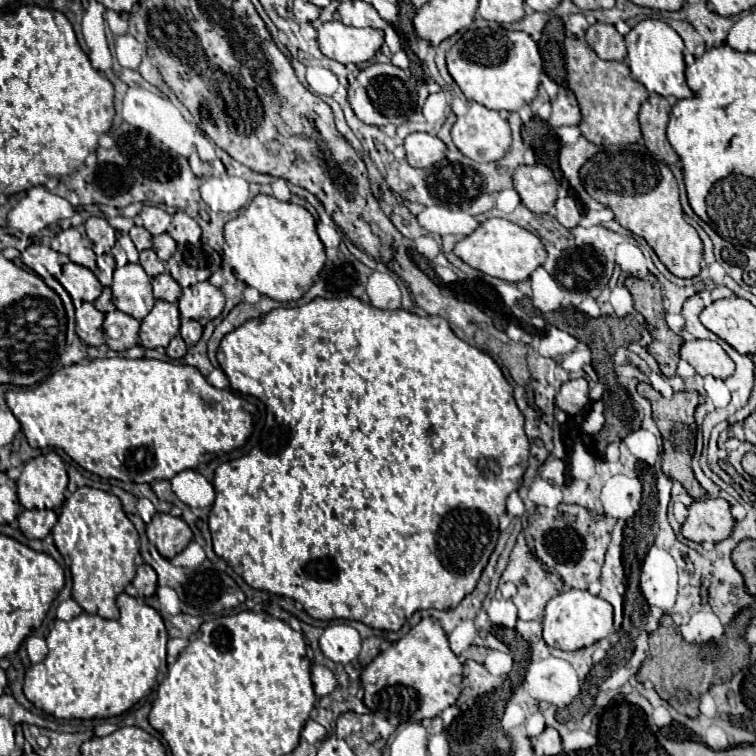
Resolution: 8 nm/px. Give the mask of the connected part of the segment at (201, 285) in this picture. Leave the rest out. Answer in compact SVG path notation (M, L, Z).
M206 280L198 282L196 286L184 288L178 300L178 308L182 318L214 320L224 310L225 302L220 288L216 288L214 284Z

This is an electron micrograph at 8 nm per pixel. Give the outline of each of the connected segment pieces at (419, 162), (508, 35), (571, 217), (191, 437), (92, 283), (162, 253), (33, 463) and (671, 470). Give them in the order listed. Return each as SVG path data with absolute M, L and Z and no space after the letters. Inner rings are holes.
M412 132L404 140L406 160L414 168L428 168L446 156L446 144L426 132Z
M504 28L468 30L450 48L450 58L446 54L446 64L450 66L450 76L460 86L462 94L490 110L516 112L524 104L530 104L538 94L542 58L536 42L524 32L510 32Z
M560 196L560 198L556 200L554 216L556 216L556 220L558 220L562 226L566 226L566 228L578 226L578 222L580 222L580 210L578 210L576 200L570 198L570 196Z
M116 356L113 358L98 358L98 360L90 360L84 364L72 364L66 366L62 370L58 370L56 374L52 374L48 380L32 386L32 388L22 388L22 390L8 390L4 394L8 408L12 410L12 414L18 418L18 422L22 424L22 432L28 438L28 444L32 448L46 448L46 446L54 446L64 450L76 464L80 464L84 470L98 474L102 478L116 478L122 482L156 482L156 480L170 480L174 474L188 470L188 468L198 468L198 464L208 464L214 458L240 448L248 436L252 434L252 422L257 415L257 408L254 404L250 404L248 400L244 400L242 396L238 396L236 392L230 390L218 390L214 388L210 382L206 382L206 378L194 368L194 366L186 366L186 364L174 364L174 362L162 362L162 360L148 360L148 358L125 358Z
M73 262L62 267L62 274L58 281L71 296L76 309L84 302L94 302L102 292L102 284L98 282L94 273Z
M160 234L154 238L154 250L162 262L168 262L176 252L176 242L168 234Z
M56 452L42 454L24 464L16 480L18 500L24 508L54 509L64 502L68 476Z
M638 384L638 392L652 404L652 418L662 434L662 472L672 478L678 480L686 492L694 498L700 500L706 496L706 490L698 484L698 480L692 474L690 468L690 460L694 454L694 442L696 442L696 422L694 422L694 410L698 406L698 394L696 392L676 392L672 398L664 398L660 392L656 392L650 384Z

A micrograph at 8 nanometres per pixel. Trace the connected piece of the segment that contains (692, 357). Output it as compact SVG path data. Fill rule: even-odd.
M690 340L680 348L680 358L686 360L700 376L728 378L734 372L734 362L724 348L714 340Z

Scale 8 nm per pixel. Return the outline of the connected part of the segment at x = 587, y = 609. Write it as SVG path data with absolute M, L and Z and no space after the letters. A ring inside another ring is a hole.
M568 590L554 596L546 604L544 614L544 642L558 650L580 650L596 644L612 632L612 606L600 598L592 596L588 590Z

